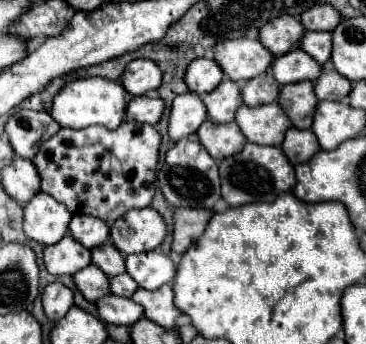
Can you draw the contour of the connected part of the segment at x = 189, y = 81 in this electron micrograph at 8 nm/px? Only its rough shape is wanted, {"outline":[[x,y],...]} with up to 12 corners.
{"outline":[[194,59],[186,71],[190,91],[218,87],[224,71],[214,59]]}

